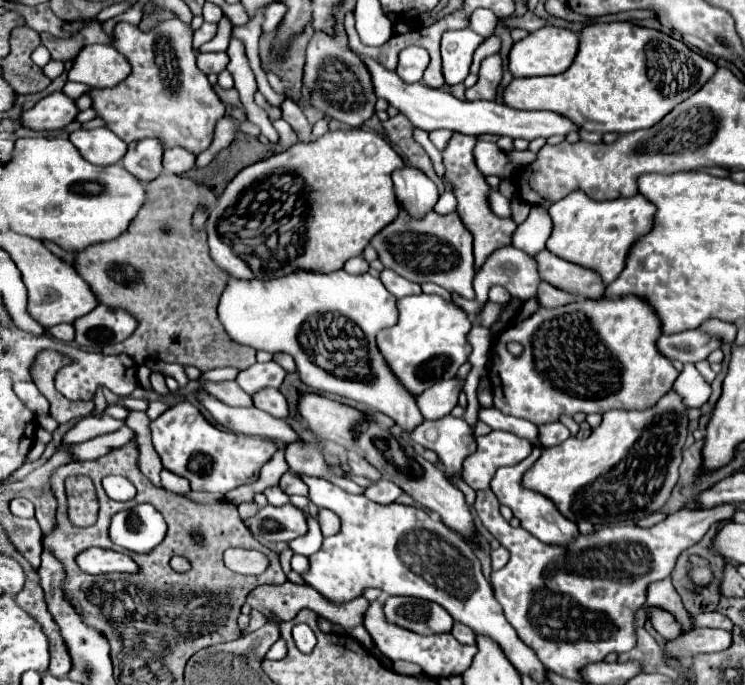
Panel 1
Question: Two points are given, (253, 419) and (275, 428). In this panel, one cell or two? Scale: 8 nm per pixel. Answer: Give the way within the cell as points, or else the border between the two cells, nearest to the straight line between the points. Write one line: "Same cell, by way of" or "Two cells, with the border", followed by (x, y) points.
Same cell, by way of (262, 428)

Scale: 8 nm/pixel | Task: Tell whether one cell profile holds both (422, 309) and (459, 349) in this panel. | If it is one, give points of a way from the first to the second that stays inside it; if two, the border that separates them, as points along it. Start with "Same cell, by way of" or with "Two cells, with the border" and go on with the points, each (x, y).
Same cell, by way of (451, 348)

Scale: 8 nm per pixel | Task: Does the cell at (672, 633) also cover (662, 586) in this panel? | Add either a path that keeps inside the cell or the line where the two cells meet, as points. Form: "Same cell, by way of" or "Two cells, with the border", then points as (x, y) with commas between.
Two cells, with the border (646, 604), (660, 607), (671, 613), (679, 622), (682, 634)

